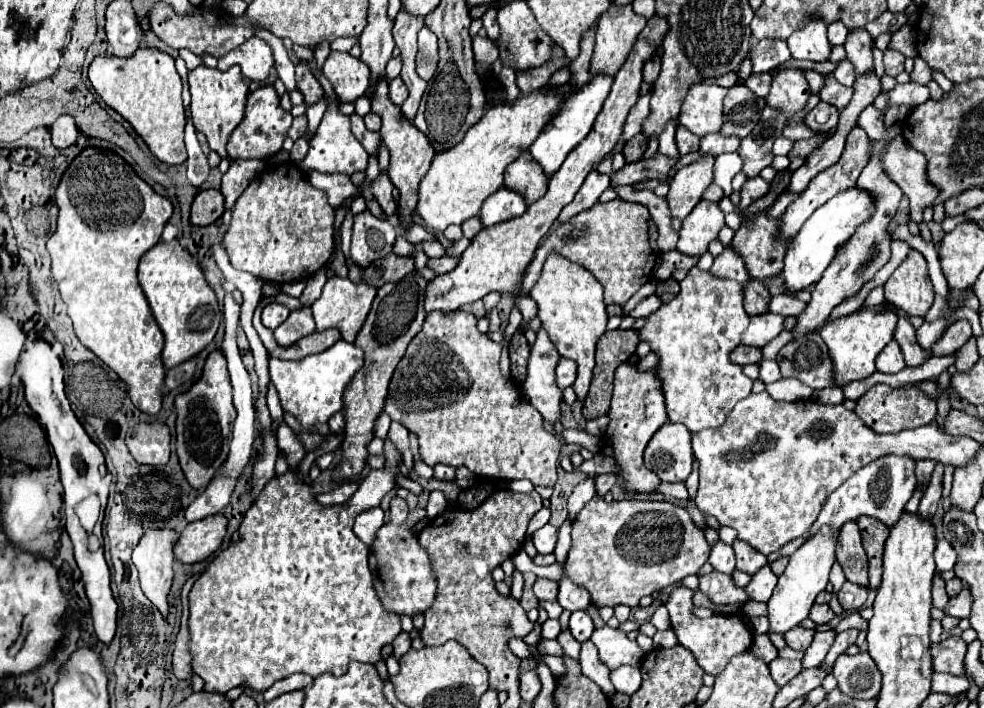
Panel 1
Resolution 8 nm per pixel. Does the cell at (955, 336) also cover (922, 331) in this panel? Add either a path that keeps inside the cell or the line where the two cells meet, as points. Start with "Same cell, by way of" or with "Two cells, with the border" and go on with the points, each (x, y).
Two cells, with the border (931, 352), (932, 345), (934, 345), (936, 341), (944, 334), (944, 331), (948, 329), (948, 325), (950, 323)

